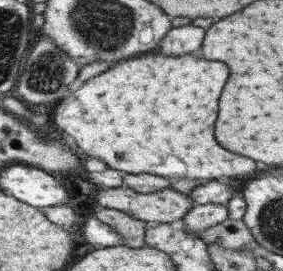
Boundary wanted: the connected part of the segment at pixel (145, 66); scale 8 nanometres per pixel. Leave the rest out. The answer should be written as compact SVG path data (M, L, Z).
M155 51L148 56L136 56L124 64L86 80L76 92L50 106L53 130L66 132L74 138L74 146L85 156L102 160L112 170L128 174L154 174L168 179L188 178L212 180L220 176L240 177L254 170L254 162L226 152L212 138L212 122L216 120L216 104L228 68L214 60L202 60L198 52L186 56L164 56Z

